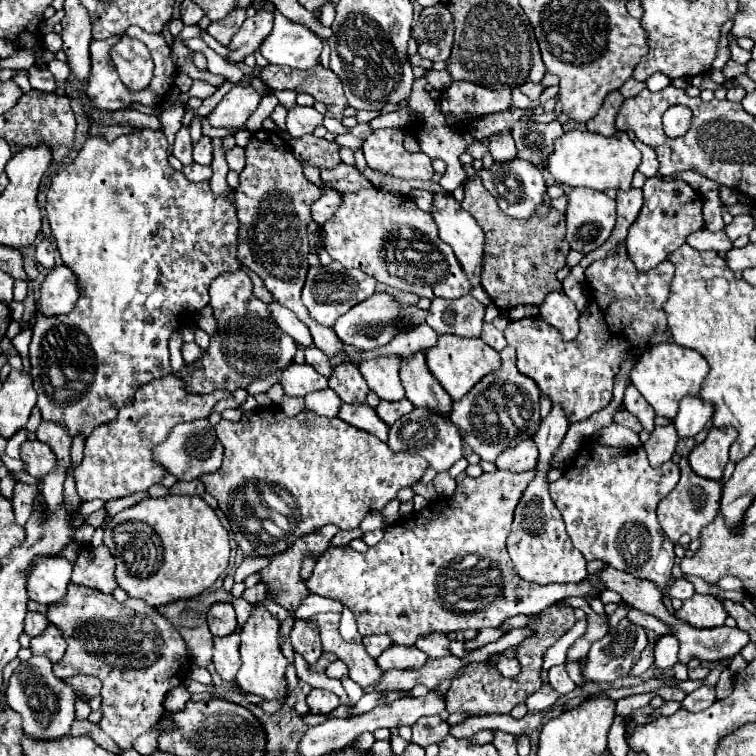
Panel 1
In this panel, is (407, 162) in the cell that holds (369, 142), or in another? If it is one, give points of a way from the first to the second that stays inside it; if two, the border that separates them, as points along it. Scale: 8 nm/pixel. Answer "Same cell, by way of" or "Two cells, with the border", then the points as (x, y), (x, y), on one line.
Same cell, by way of (395, 151)

